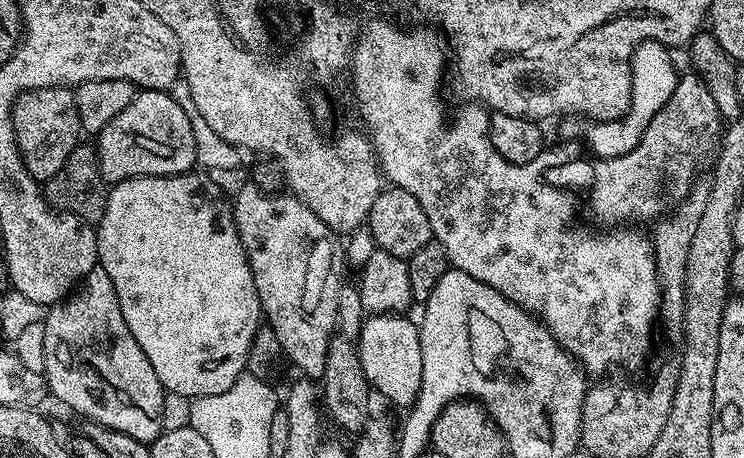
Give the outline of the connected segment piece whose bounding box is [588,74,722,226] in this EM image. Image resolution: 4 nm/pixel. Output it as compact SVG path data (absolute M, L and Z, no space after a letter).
M695 74L681 75L674 86L674 94L670 94L670 102L666 102L666 106L650 118L650 126L646 126L642 142L638 142L638 146L624 156L604 158L597 163L600 165L596 168L596 181L588 198L588 206L595 218L608 223L608 226L624 226L634 222L630 220L655 222L667 216L688 197L697 183L696 175L704 167L709 167L710 161L717 155L721 135L722 117L706 82Z

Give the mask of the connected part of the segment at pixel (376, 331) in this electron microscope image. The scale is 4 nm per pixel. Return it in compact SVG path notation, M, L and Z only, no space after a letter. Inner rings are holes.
M402 314L369 315L356 340L363 373L369 385L390 401L409 408L420 394L422 384L422 350L419 327Z

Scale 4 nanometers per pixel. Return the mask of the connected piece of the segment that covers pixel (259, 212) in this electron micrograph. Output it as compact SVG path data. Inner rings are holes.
M246 186L231 205L258 290L261 313L277 335L281 353L289 356L305 377L323 377L328 347L337 331L340 275L344 272L341 237L292 194L268 195Z

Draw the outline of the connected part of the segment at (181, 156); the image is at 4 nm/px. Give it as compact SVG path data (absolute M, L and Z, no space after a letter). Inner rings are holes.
M168 90L137 91L134 102L130 102L130 106L126 106L126 110L122 110L122 114L118 114L118 118L114 118L114 122L110 122L110 126L106 126L98 133L94 140L94 147L96 149L96 165L100 167L102 178L105 185L108 186L120 184L123 180L138 178L139 176L181 176L183 172L191 172L197 167L196 139L194 138L194 130L190 126L190 118L186 118L186 110L182 110L182 106L178 106L178 102Z

